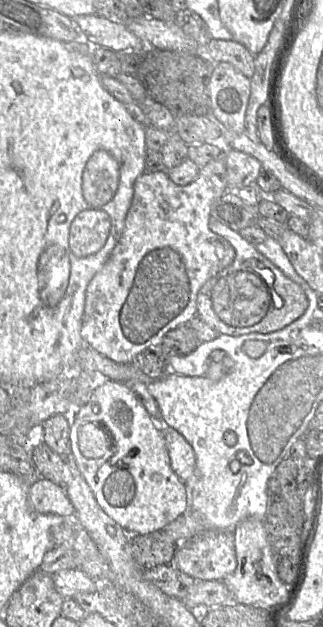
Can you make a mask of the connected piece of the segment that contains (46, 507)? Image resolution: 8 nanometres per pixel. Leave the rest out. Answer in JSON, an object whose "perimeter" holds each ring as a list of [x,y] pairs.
{"perimeter":[[[38,478],[30,484],[29,504],[39,513],[53,513],[60,516],[75,515],[75,508],[65,488],[46,478]]]}

